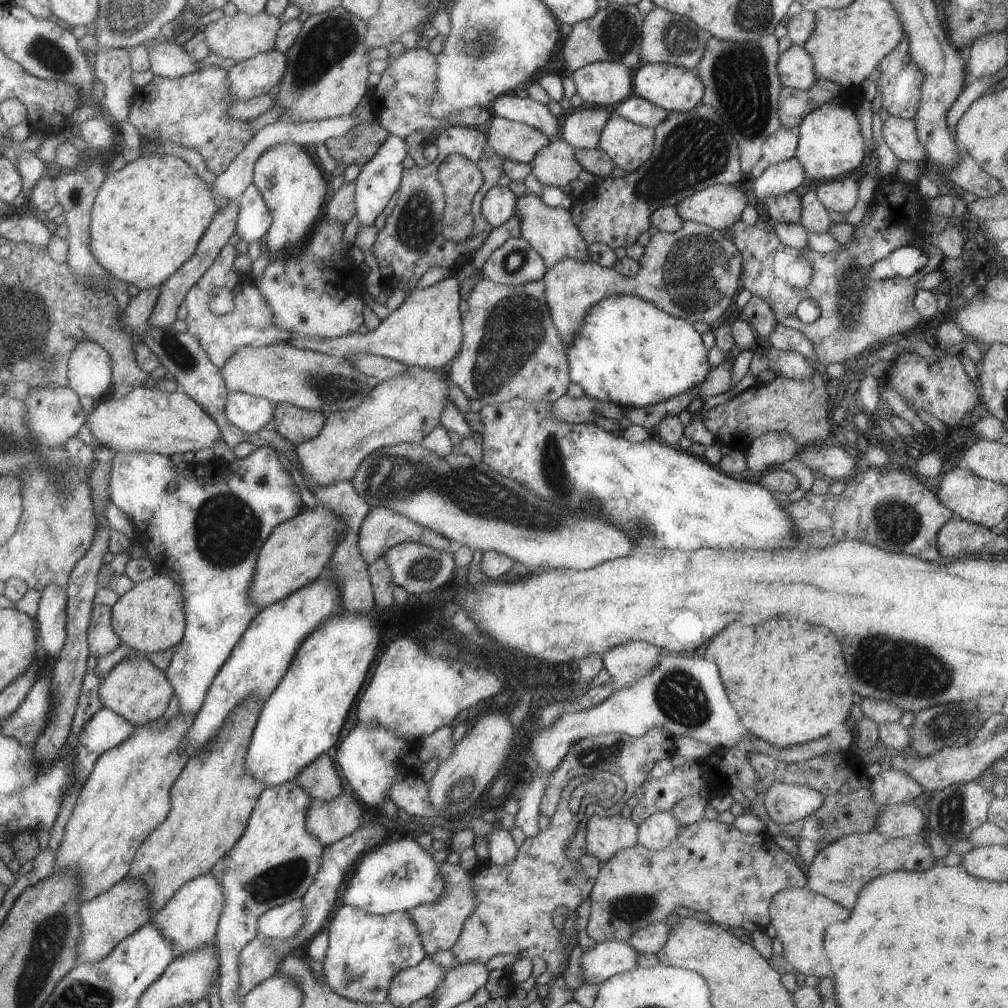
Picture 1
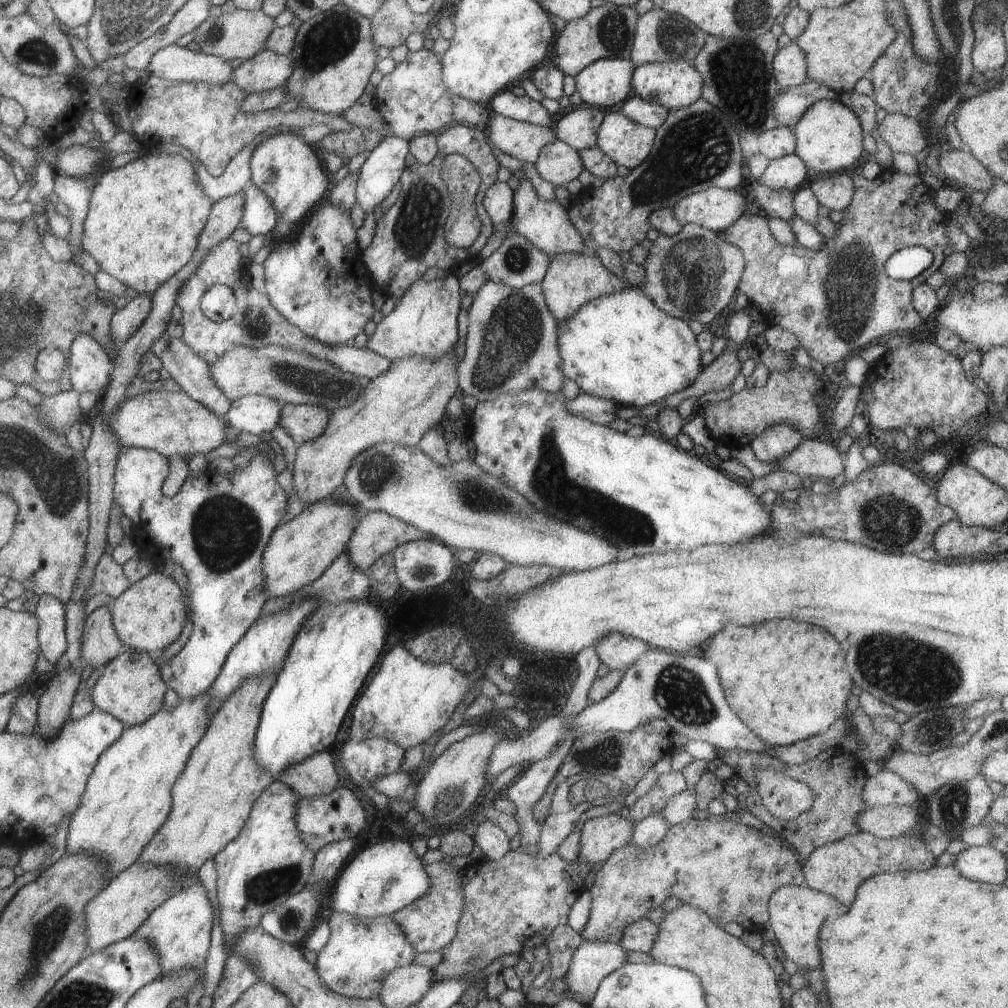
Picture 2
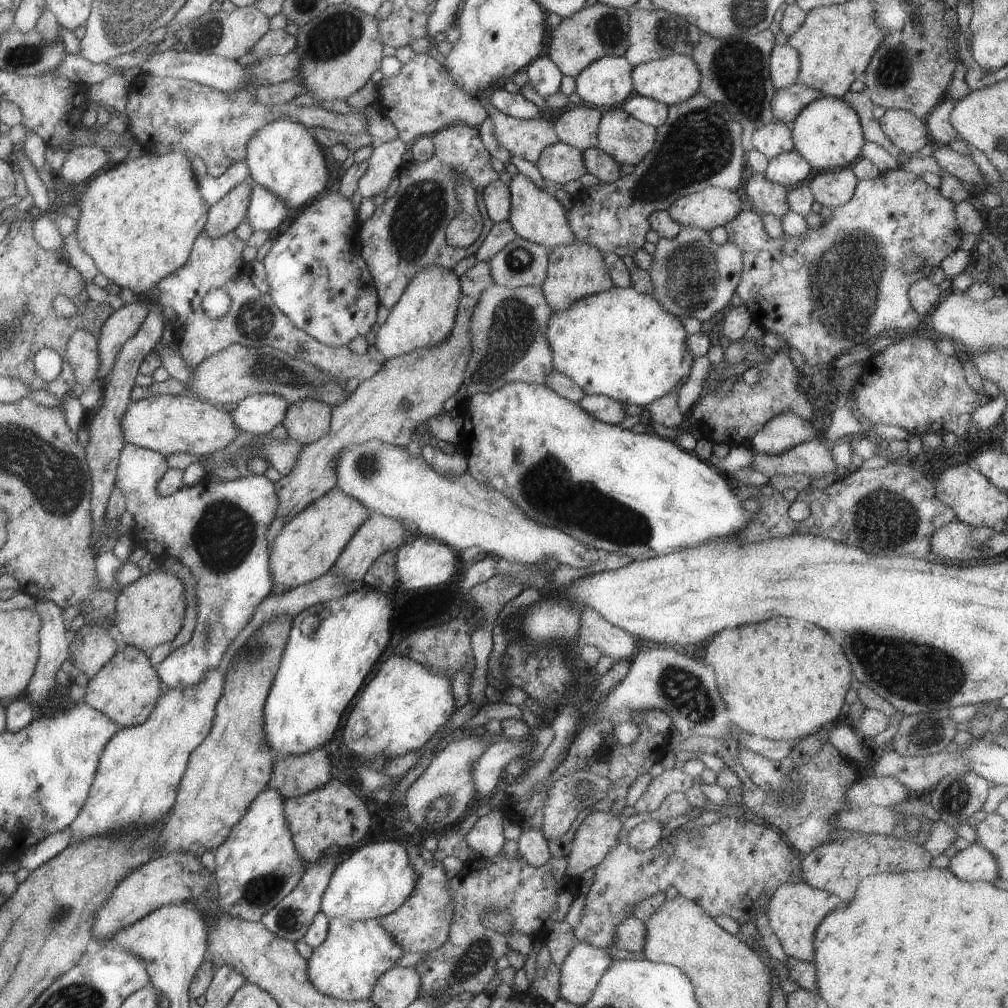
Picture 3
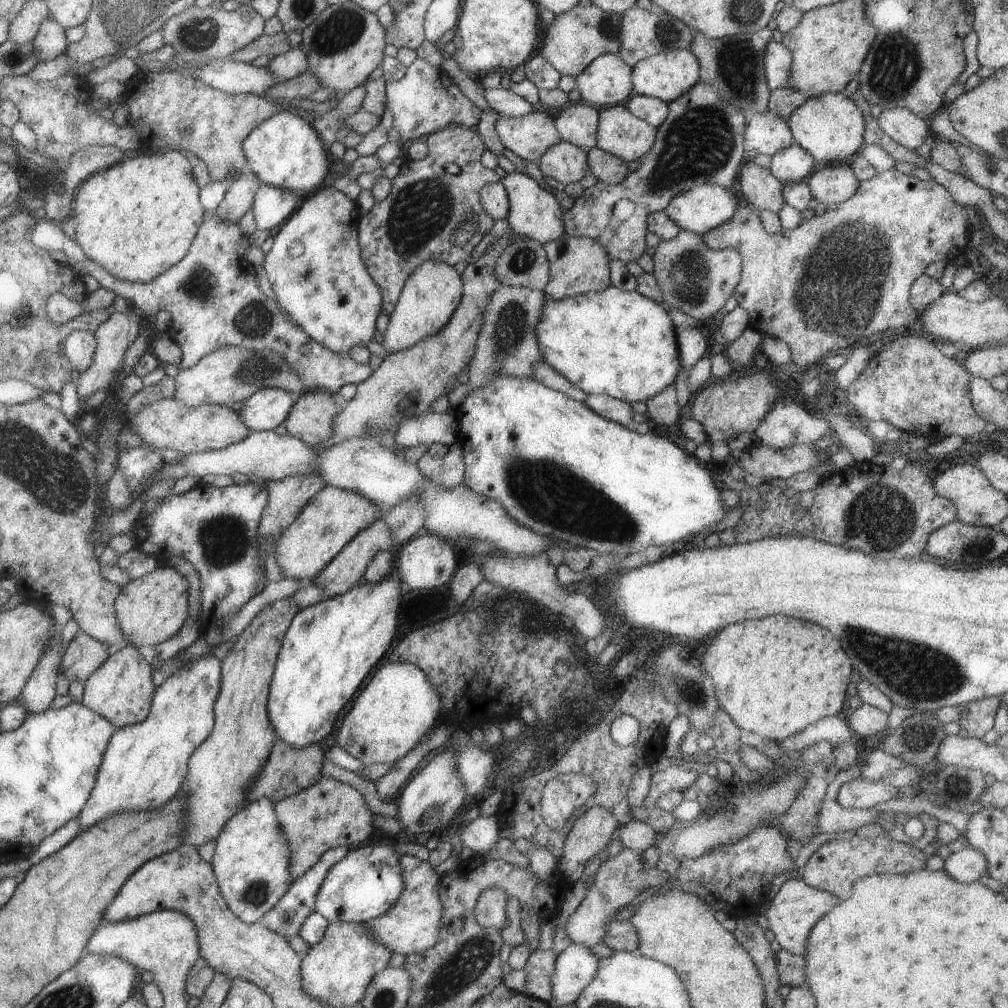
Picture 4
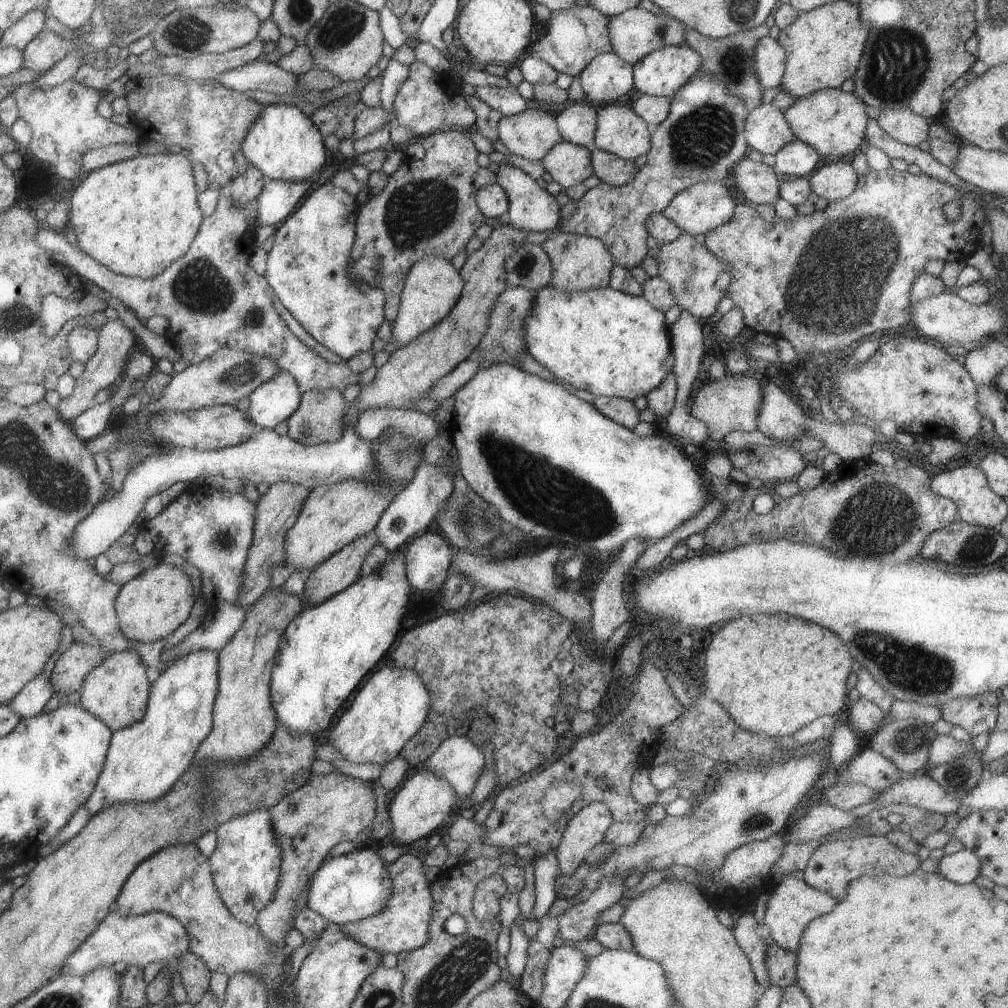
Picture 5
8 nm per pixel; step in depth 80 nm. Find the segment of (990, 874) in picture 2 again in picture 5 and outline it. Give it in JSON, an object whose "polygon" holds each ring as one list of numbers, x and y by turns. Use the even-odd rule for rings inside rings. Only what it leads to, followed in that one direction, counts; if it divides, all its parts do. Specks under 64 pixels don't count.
{"polygon":[[961,849,955,853,943,855,937,863,936,873,949,882,973,883,979,874,979,861,975,853,969,849]]}

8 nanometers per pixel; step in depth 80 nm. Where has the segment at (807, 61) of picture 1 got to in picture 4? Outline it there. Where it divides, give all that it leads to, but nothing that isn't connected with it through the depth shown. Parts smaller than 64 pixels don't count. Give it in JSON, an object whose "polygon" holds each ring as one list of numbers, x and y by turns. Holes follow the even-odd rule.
{"polygon":[[773,39,767,42,764,52,764,74,770,90,790,85,790,66,791,52]]}

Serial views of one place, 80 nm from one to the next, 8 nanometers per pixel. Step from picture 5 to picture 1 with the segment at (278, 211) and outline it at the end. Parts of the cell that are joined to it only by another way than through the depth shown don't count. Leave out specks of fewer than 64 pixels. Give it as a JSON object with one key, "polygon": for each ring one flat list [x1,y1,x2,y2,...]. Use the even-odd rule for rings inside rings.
{"polygon":[[251,183,240,194,236,230,241,241,247,244,253,240,261,240,272,221,267,205,259,194,257,187]]}

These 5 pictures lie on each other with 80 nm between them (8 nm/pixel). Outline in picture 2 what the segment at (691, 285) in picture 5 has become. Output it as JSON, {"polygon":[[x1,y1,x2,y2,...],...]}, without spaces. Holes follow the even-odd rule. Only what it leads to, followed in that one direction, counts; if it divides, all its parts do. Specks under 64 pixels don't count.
{"polygon":[[688,223,682,226,681,231,674,236,659,235,648,250,645,265,644,284,635,287,645,297,671,317,685,322,697,321,707,327,712,319,720,313,737,295,737,286,744,270,744,259,741,252,725,240,718,239,717,234,703,229,701,226]]}

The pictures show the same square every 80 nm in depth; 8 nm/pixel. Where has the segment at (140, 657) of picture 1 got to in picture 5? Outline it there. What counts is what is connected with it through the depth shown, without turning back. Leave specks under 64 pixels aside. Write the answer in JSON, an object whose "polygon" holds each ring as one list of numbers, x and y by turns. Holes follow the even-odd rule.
{"polygon":[[133,649,112,652,85,675,79,690,79,706,103,722,111,732,115,732,144,717,149,685,145,664]]}

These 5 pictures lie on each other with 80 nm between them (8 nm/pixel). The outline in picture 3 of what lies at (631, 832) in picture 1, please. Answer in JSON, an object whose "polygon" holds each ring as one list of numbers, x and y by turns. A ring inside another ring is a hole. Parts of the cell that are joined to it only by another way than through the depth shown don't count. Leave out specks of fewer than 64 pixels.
{"polygon":[[591,812,575,830,571,848,566,856,567,872,579,877,590,868,599,865,609,850,618,845,622,817,605,812]]}

